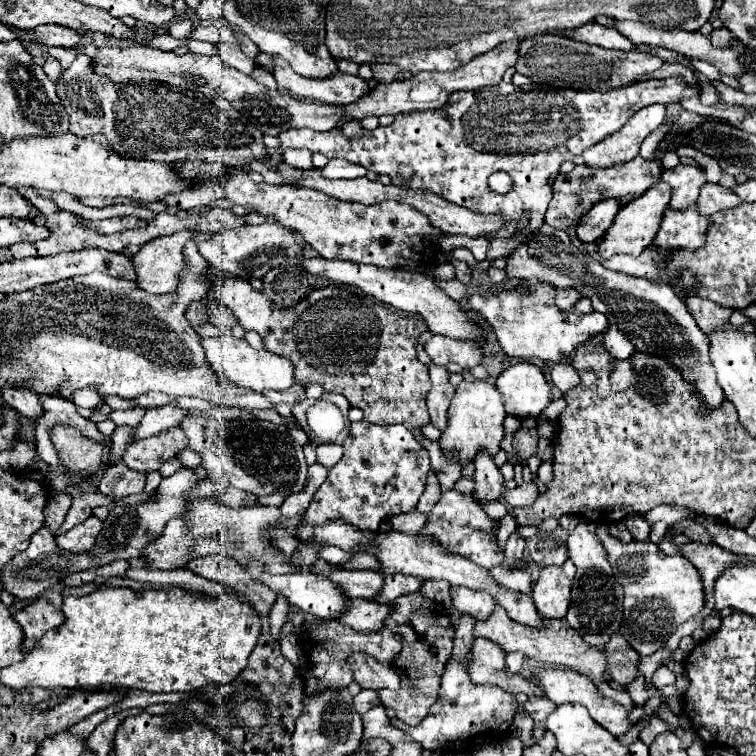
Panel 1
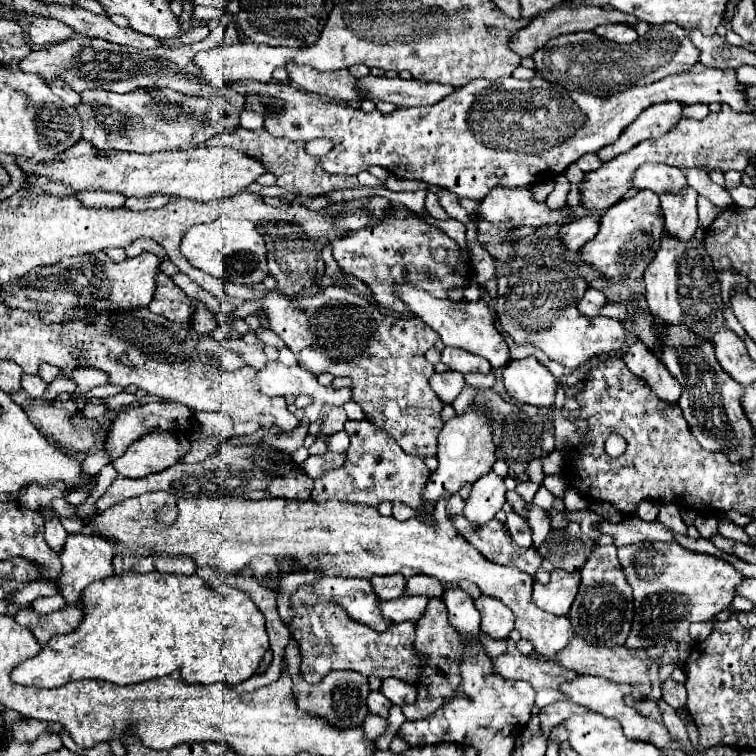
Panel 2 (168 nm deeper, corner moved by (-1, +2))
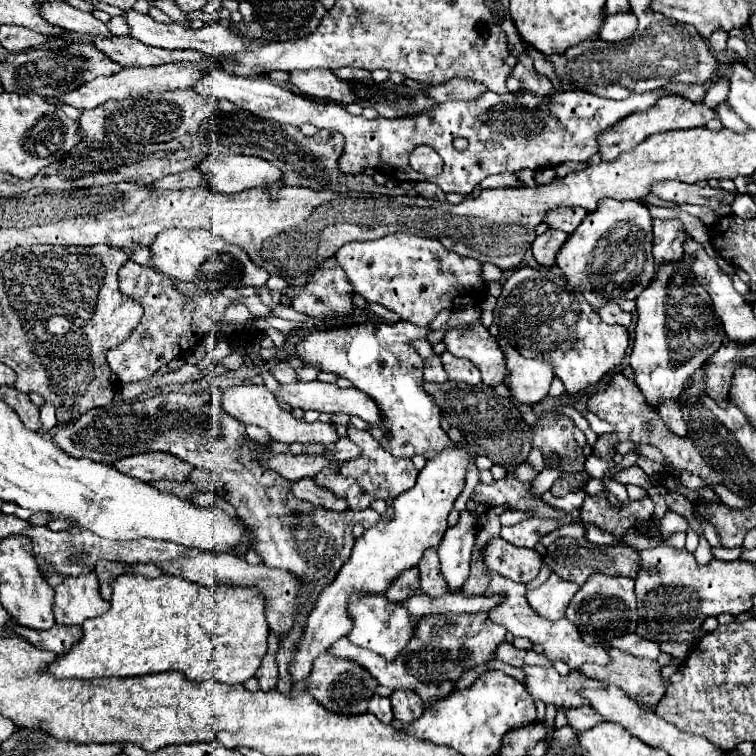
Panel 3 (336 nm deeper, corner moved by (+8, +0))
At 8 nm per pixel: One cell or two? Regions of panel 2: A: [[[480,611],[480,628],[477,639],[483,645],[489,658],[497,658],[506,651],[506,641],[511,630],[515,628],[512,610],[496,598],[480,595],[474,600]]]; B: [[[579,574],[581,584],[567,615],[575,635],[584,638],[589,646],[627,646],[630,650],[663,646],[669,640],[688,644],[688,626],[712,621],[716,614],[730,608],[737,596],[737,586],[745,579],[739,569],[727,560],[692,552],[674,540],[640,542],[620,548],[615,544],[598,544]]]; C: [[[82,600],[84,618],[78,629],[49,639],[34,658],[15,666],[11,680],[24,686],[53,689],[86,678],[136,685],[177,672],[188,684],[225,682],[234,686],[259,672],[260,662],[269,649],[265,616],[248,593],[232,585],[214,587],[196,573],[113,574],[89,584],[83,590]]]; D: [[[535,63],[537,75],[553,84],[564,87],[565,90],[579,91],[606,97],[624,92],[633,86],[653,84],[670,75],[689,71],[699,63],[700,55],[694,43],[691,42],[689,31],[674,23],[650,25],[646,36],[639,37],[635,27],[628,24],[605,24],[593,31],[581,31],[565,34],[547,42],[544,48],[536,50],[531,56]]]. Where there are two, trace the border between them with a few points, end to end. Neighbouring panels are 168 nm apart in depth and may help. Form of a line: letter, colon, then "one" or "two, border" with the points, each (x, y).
A: two, border (480, 631), (484, 631), (492, 638), (506, 639)
B: two, border (617, 548), (617, 560), (631, 587), (634, 609), (631, 629), (625, 640), (625, 645)
C: one
D: two, border (593, 31), (617, 43), (628, 43), (639, 37)

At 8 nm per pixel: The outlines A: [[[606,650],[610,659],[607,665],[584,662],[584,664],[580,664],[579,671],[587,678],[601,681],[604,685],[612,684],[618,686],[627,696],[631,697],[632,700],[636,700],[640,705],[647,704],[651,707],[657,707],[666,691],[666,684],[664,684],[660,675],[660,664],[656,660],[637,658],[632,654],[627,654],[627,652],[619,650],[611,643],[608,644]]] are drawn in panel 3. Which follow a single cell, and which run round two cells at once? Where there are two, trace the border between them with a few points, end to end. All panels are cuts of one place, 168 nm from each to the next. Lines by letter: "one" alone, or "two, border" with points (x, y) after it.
A: one

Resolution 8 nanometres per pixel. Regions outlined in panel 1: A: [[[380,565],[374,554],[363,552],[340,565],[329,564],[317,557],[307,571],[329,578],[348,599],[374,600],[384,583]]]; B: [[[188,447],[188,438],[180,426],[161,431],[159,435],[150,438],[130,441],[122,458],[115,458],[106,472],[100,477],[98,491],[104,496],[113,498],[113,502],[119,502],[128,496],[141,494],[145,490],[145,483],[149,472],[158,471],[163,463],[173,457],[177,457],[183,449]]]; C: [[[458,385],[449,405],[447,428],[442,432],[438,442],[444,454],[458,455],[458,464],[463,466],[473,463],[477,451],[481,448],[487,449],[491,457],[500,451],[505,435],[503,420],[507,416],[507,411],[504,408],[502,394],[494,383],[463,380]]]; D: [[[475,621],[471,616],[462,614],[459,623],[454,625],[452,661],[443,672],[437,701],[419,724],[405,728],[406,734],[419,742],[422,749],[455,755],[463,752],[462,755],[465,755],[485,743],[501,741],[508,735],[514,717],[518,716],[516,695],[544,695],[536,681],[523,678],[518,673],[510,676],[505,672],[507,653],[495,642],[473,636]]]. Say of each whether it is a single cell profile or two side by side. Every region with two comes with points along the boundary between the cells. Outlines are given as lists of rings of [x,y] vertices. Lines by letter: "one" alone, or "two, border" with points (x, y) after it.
A: two, border (336, 565), (346, 569), (368, 568), (380, 572)
B: two, border (122, 458), (129, 467), (147, 473)
C: one
D: two, border (476, 637), (463, 659), (463, 667), (468, 677), (474, 683), (498, 685), (515, 695)

